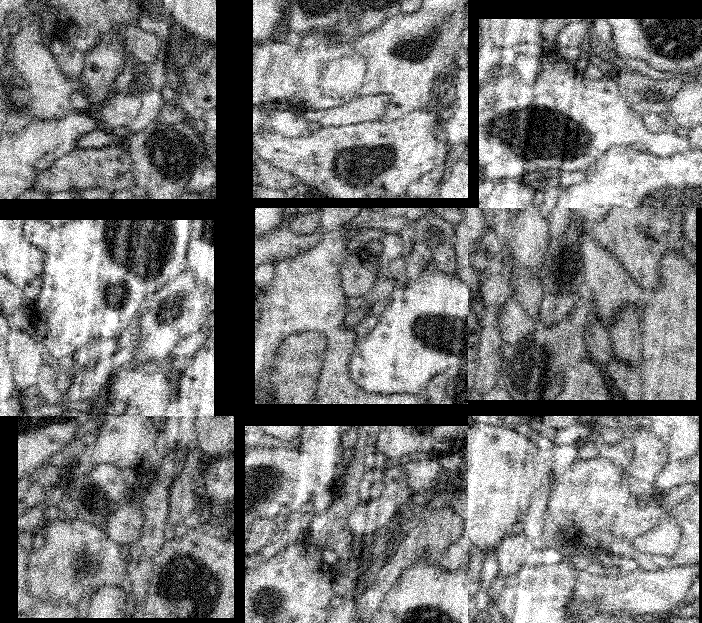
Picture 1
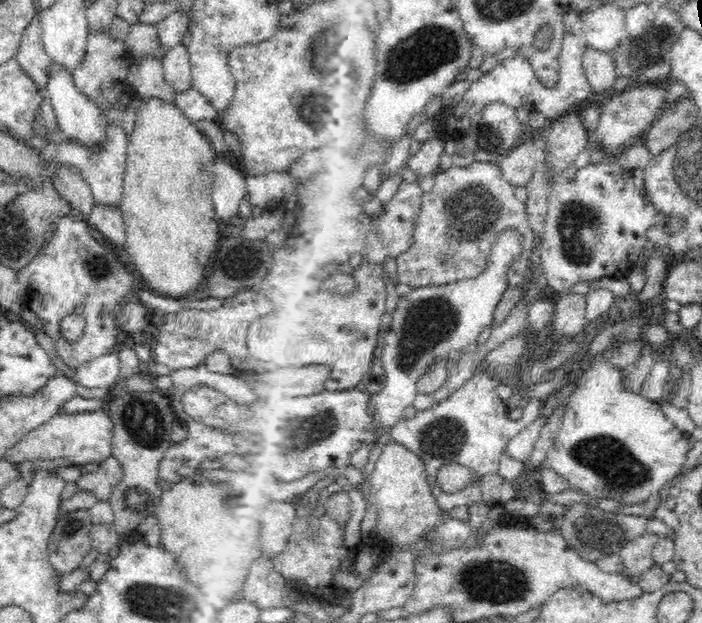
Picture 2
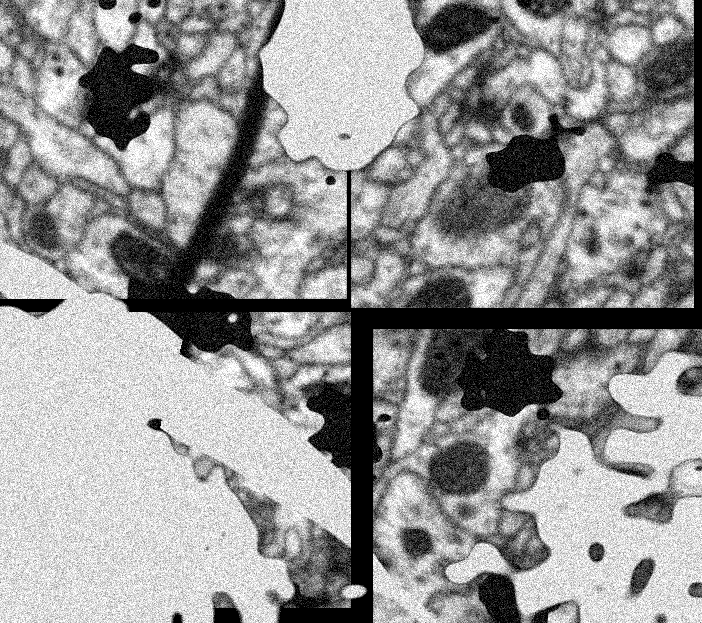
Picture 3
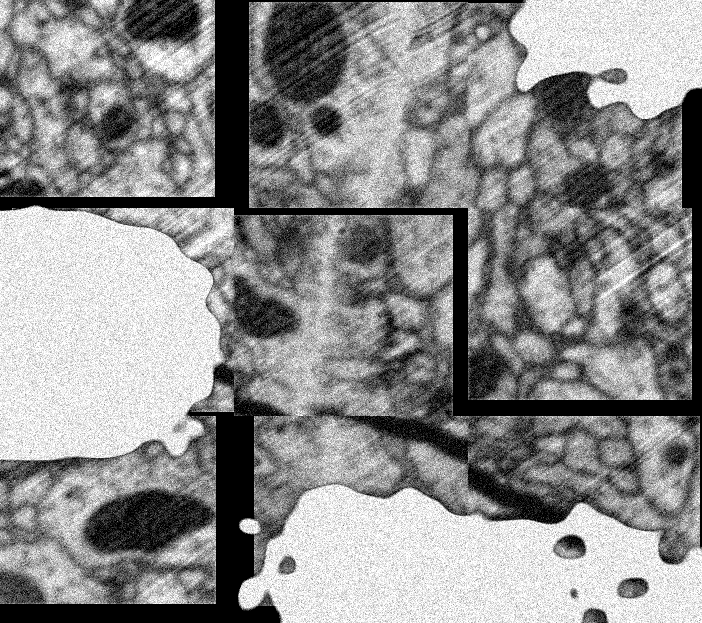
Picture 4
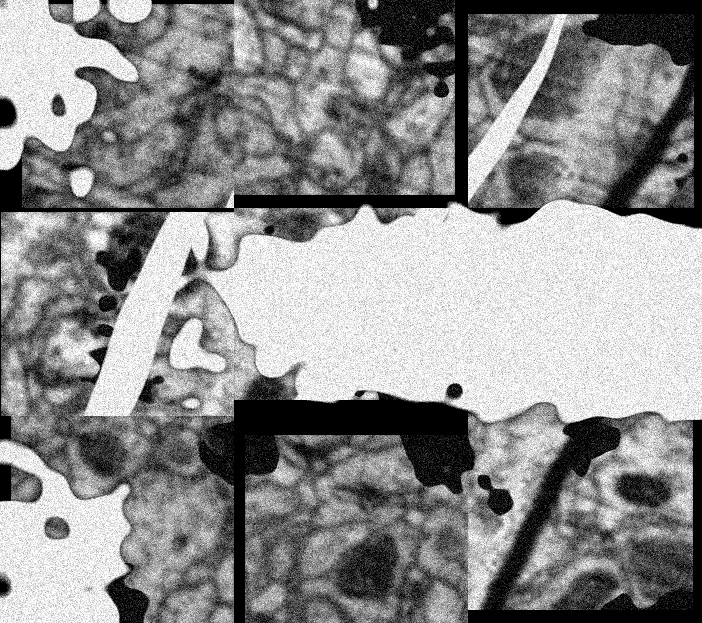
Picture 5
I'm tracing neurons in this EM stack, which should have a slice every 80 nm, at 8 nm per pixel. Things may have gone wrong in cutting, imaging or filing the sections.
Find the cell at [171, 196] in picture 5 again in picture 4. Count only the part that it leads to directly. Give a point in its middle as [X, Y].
[347, 370]

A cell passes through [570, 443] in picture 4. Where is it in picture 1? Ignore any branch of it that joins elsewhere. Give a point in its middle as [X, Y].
[305, 295]

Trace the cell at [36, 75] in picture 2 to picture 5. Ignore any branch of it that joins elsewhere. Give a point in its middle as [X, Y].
[336, 31]

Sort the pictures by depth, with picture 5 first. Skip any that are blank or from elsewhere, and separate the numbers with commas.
5, 3, 2, 1, 4

